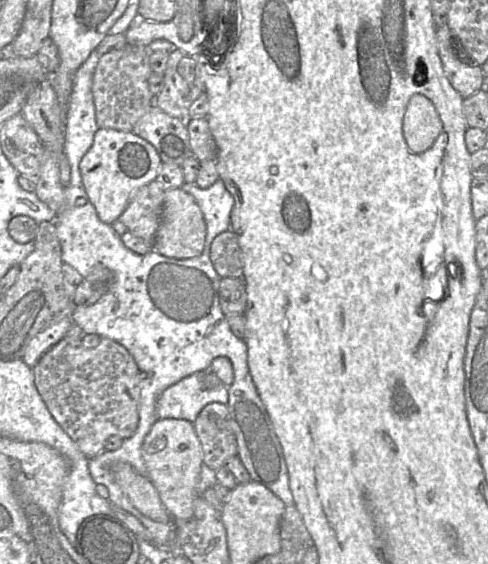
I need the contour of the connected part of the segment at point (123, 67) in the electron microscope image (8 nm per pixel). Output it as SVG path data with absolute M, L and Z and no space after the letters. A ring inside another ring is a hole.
M130 46L102 54L93 74L92 96L98 127L132 131L136 121L153 105L148 78L152 74L147 46Z

